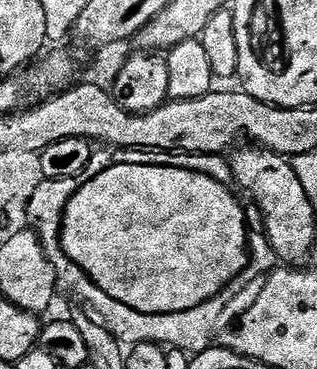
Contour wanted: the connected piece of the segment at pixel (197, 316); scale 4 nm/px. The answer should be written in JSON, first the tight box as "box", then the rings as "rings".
{"box":[83,281,227,353],"rings":[[[86,281],[83,284],[83,301],[91,307],[89,310],[113,331],[118,342],[123,345],[156,343],[187,353],[206,351],[209,347],[215,346],[216,336],[223,326],[222,318],[226,315],[227,296],[225,294],[204,301],[204,305],[196,305],[196,309],[184,309],[180,313],[145,315],[139,311],[133,311],[128,305],[118,303],[112,297],[108,297],[108,293],[104,293],[104,289],[100,289],[95,283]]]}

